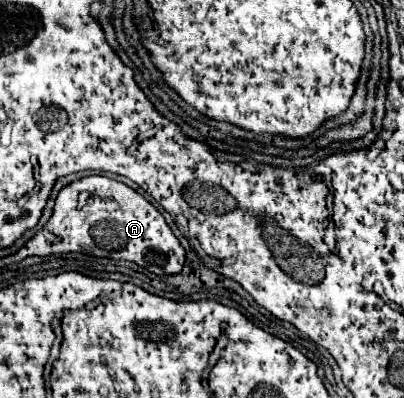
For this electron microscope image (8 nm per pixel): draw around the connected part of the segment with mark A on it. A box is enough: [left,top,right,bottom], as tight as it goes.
[16,175,186,275]

